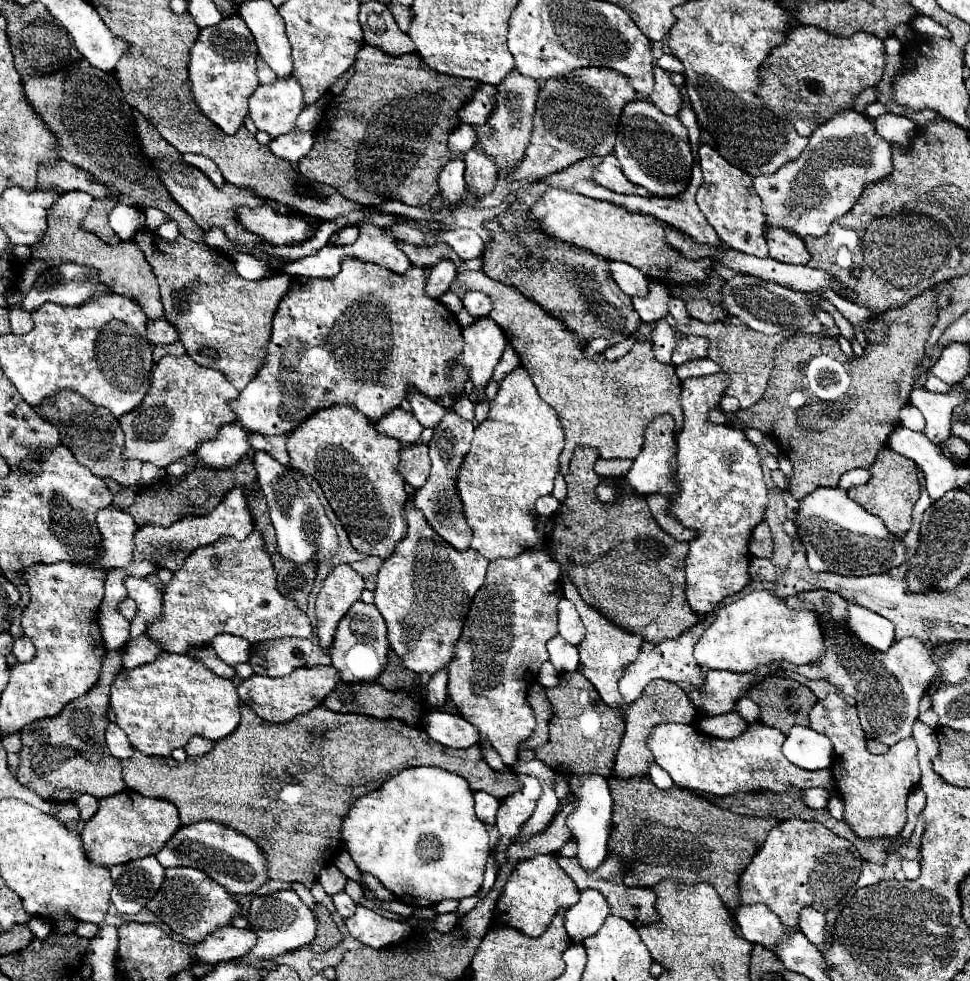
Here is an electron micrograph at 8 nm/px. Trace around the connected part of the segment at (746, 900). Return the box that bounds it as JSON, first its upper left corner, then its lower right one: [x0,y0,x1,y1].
[739,819,861,931]

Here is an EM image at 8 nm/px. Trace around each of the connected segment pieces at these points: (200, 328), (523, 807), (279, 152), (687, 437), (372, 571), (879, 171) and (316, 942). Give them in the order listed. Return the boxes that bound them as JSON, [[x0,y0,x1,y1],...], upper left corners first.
[[133,231,291,389],[495,773,541,869],[269,131,315,163],[671,373,769,615],[351,557,383,591],[753,111,891,239],[309,905,343,953]]

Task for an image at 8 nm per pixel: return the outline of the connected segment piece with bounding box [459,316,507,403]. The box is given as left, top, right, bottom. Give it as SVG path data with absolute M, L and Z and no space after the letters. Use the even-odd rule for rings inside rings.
M489 316L480 318L475 325L465 327L463 337L465 349L459 361L471 371L471 383L481 403L480 400L486 398L485 387L491 379L491 373L507 345L507 337Z

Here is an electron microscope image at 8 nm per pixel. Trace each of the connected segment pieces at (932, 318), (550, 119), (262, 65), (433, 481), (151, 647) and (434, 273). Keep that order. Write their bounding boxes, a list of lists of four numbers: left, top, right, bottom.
[[737,289,937,499],[477,67,637,207],[257,57,277,83],[413,413,473,551],[123,633,163,669],[427,261,455,297]]

